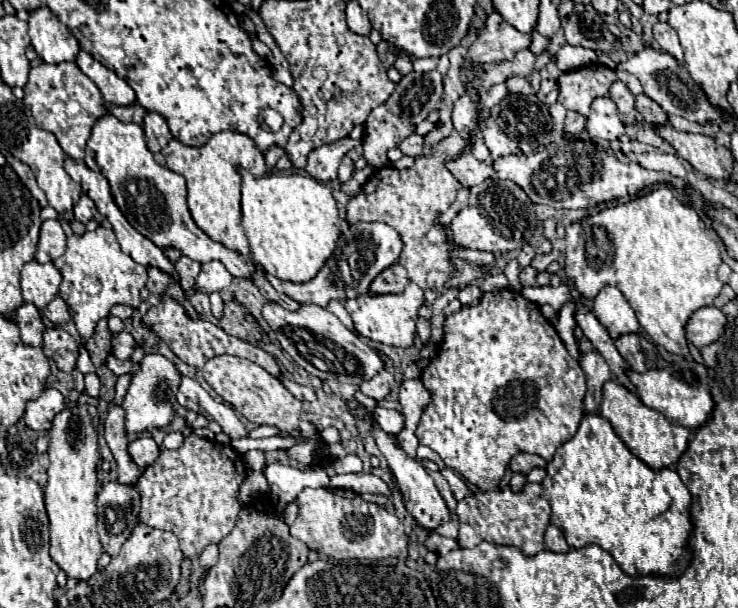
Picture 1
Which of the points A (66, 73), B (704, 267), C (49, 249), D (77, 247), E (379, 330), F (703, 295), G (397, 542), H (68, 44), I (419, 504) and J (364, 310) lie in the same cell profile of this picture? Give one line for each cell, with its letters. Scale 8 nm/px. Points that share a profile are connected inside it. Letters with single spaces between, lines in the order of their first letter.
A
B F
C
D
E J
G
H
I

